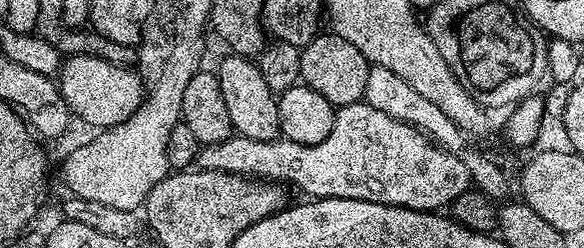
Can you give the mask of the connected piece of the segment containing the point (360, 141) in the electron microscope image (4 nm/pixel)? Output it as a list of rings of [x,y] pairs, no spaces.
[[[363,100],[337,109],[334,128],[330,128],[330,136],[326,136],[322,144],[294,144],[283,136],[272,142],[233,136],[203,147],[198,155],[198,166],[201,170],[217,170],[223,174],[242,174],[262,178],[266,182],[279,182],[293,191],[301,190],[304,196],[312,200],[373,202],[401,210],[440,212],[451,207],[452,201],[470,188],[466,164],[462,164],[458,156],[443,150],[410,124],[394,120],[394,116],[386,116],[386,112],[378,112],[378,108]]]

